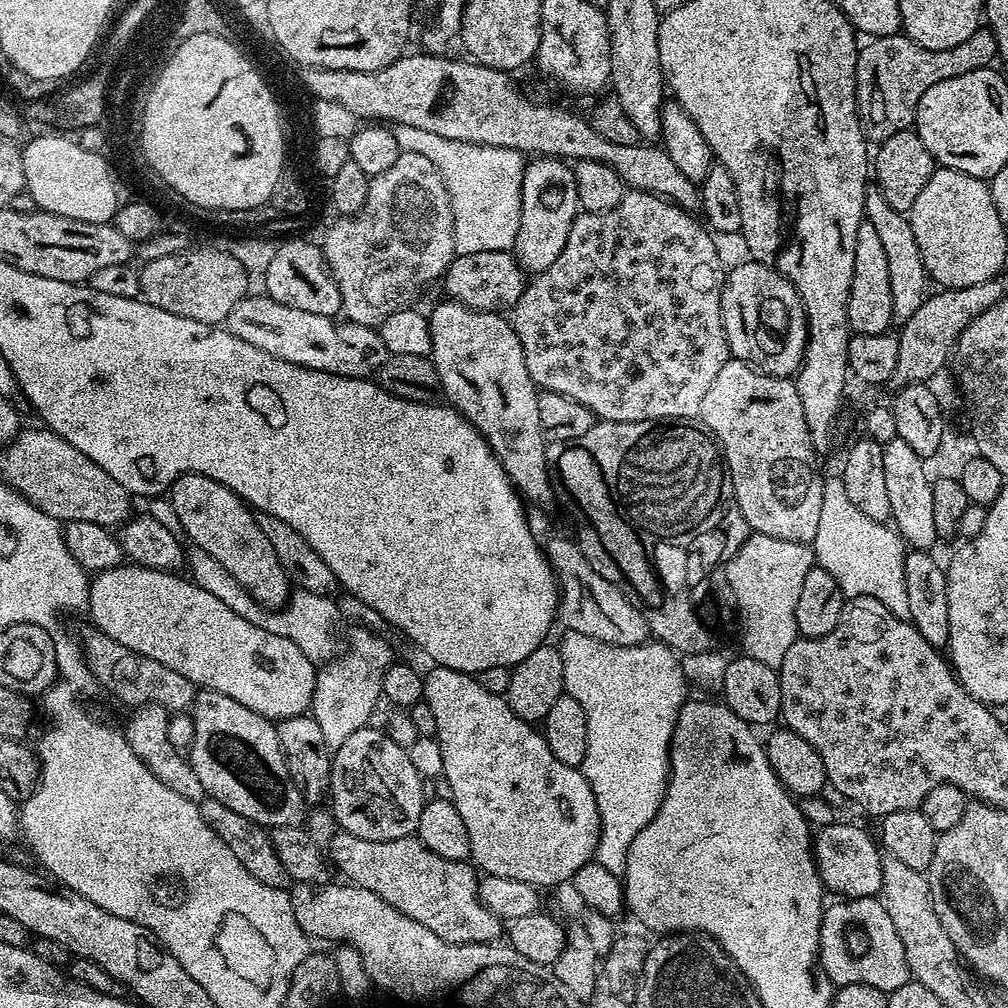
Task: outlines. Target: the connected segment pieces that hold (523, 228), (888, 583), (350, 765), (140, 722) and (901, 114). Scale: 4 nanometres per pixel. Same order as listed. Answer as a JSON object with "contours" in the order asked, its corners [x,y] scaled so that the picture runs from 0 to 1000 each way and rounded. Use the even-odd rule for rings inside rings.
{"contours":[[[[532,157],[520,168],[520,180],[516,186],[516,223],[512,229],[510,253],[513,262],[524,272],[535,272],[558,252],[558,244],[562,244],[562,236],[565,232],[567,217],[573,213],[571,189],[567,180],[567,168],[555,157]]],[[[832,471],[817,476],[815,511],[812,513],[812,530],[808,545],[813,563],[820,565],[831,577],[838,592],[871,593],[893,615],[903,616],[903,600],[899,598],[897,576],[898,541],[880,519],[859,514],[839,491],[839,482]]],[[[370,720],[356,722],[329,750],[327,805],[340,824],[364,833],[390,833],[412,826],[417,811],[417,770],[397,738]]],[[[141,698],[132,701],[130,706],[131,711],[128,712],[127,719],[122,719],[121,722],[129,744],[133,744],[135,751],[146,760],[149,768],[153,768],[153,772],[157,772],[157,776],[161,776],[161,780],[169,780],[169,784],[173,784],[173,788],[181,788],[181,792],[192,796],[196,800],[196,808],[200,808],[200,812],[208,823],[213,821],[251,821],[254,818],[248,812],[228,804],[228,800],[224,800],[202,783],[196,768],[190,763],[188,751],[186,749],[179,750],[178,744],[171,739],[171,730],[167,727],[169,708],[161,700]]],[[[973,26],[968,29],[966,34],[962,34],[962,38],[958,38],[958,42],[950,42],[950,46],[942,46],[938,50],[923,50],[919,46],[911,46],[911,42],[907,42],[902,36],[890,34],[887,36],[870,36],[860,41],[861,45],[856,45],[855,50],[849,54],[849,112],[853,115],[853,124],[857,130],[857,138],[871,145],[879,137],[887,137],[887,133],[892,131],[900,131],[909,122],[909,110],[911,109],[911,101],[915,101],[915,93],[919,93],[919,89],[923,89],[923,85],[931,85],[931,81],[938,81],[938,77],[950,77],[950,73],[962,73],[971,67],[979,67],[985,63],[984,59],[989,59],[988,39],[984,33],[984,29],[979,26]]]]}

